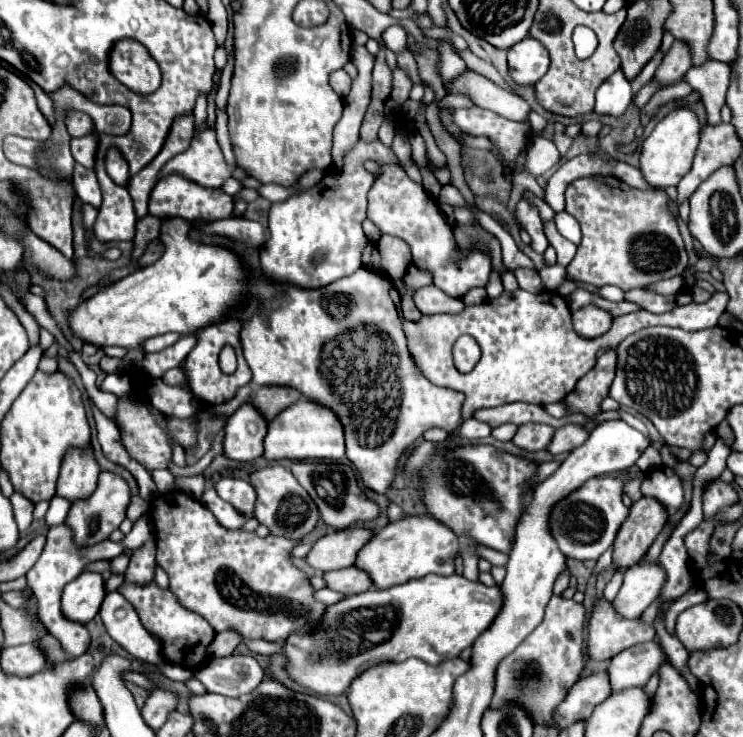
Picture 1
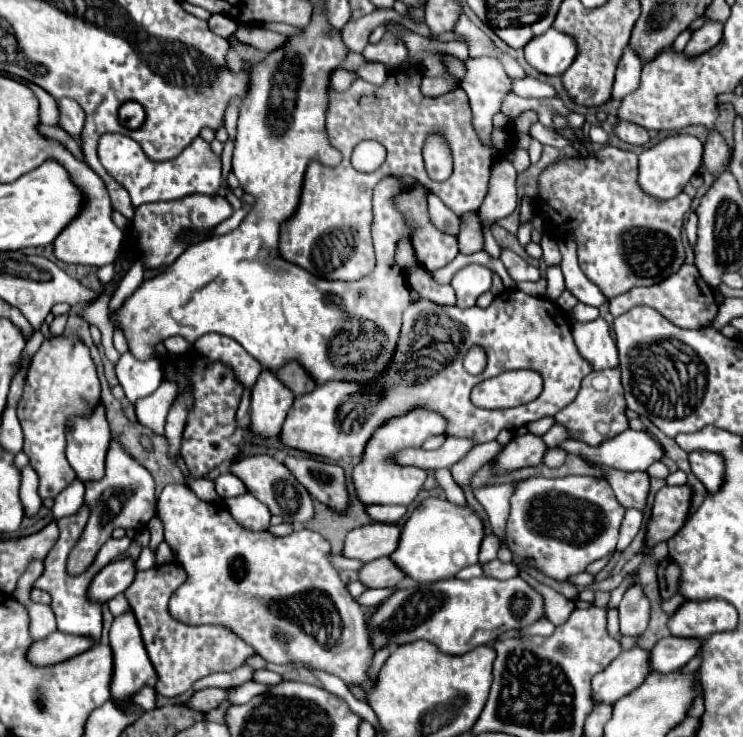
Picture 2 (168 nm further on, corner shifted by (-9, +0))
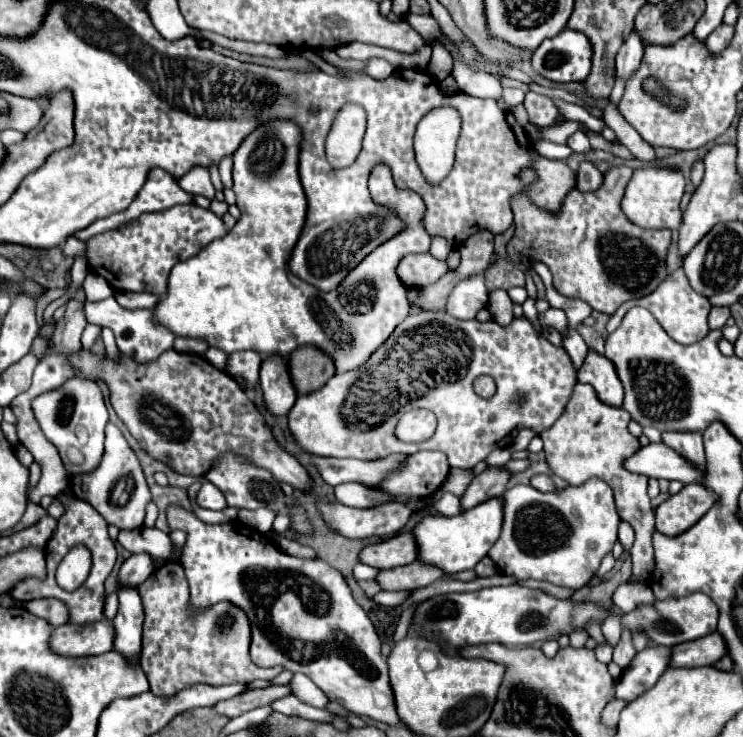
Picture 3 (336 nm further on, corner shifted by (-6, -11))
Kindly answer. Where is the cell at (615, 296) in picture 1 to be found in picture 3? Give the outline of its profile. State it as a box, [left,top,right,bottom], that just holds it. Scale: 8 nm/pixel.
[538,307,568,336]

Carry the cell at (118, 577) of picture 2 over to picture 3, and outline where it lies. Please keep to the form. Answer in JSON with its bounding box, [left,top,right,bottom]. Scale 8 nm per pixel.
[119,553,155,587]

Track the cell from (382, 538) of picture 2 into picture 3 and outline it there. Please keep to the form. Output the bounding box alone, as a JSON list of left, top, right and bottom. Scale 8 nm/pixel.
[359,533,419,569]

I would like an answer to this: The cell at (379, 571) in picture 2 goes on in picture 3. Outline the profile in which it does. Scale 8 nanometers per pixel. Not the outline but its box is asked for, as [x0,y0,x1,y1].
[377,561,445,591]

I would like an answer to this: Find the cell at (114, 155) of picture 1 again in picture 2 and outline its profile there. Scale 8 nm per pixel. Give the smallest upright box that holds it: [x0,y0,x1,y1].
[98,134,222,208]

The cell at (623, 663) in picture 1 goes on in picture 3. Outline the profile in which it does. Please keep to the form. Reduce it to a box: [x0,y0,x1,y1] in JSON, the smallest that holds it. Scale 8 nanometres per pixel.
[671,631,727,667]

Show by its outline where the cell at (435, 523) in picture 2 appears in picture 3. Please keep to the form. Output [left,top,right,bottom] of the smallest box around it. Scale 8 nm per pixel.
[413,497,503,575]

